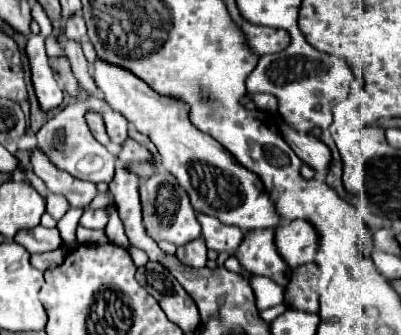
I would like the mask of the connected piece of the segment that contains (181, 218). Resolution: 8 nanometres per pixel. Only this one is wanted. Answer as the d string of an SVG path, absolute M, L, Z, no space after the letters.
M165 171L155 173L145 183L139 185L141 205L143 205L143 225L151 239L155 241L169 241L177 247L183 243L191 243L193 239L201 237L201 225L195 219L195 211L189 203L189 195L177 183L177 179Z

